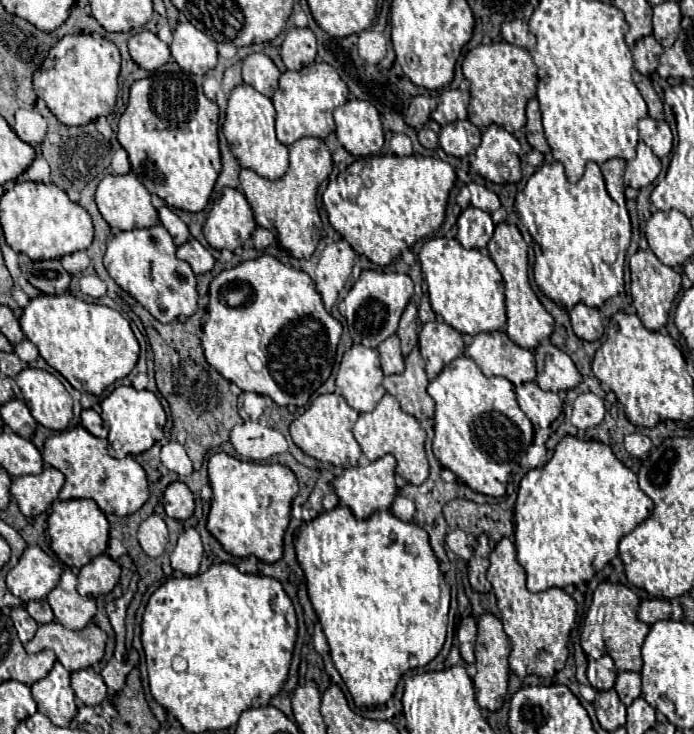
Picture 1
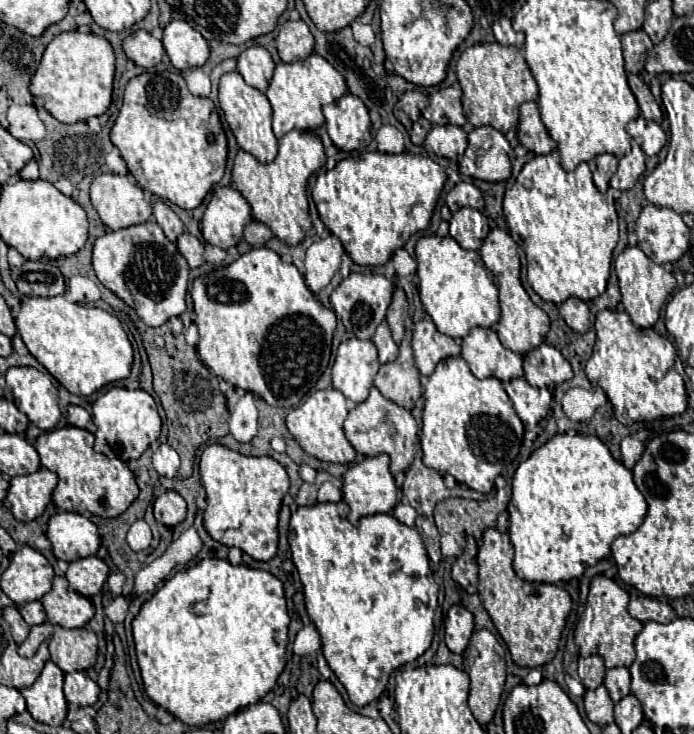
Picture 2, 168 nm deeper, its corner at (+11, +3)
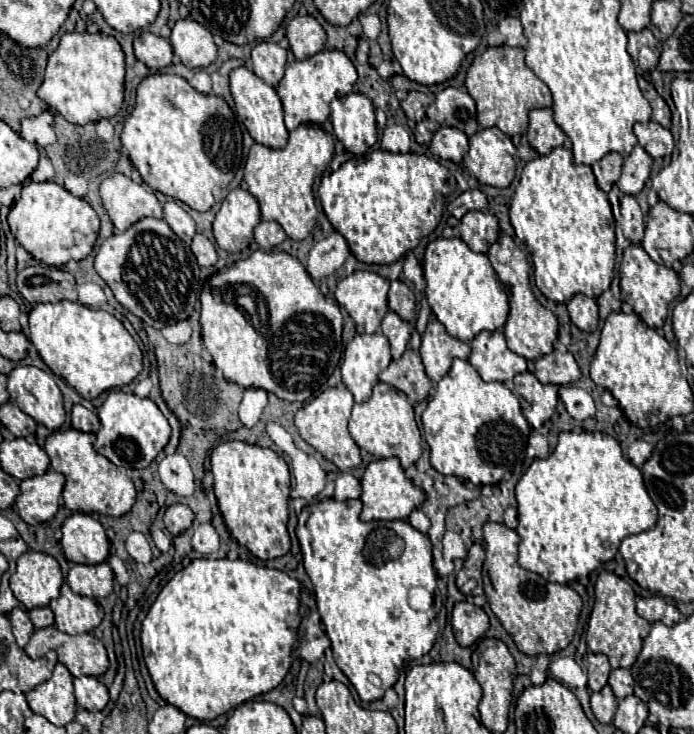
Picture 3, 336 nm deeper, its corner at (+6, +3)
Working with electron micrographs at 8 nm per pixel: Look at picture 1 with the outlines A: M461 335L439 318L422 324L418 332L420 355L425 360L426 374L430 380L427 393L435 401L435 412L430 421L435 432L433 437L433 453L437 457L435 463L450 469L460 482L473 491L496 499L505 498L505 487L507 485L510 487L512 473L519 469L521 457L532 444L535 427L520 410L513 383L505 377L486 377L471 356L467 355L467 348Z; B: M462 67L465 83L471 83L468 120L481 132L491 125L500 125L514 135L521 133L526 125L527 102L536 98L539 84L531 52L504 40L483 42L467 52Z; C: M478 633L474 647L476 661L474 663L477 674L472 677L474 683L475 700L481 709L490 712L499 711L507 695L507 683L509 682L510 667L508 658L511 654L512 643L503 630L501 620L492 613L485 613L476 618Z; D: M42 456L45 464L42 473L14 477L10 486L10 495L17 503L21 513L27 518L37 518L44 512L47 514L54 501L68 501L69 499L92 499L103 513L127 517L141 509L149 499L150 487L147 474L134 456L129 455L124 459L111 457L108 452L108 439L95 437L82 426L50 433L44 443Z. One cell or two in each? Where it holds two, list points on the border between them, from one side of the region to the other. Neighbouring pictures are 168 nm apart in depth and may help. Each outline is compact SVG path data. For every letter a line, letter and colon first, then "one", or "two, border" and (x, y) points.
A: two, border (466, 353), (453, 358), (430, 380)
B: one
C: one
D: two, border (45, 465), (54, 466), (64, 476), (64, 483), (58, 492), (58, 499)

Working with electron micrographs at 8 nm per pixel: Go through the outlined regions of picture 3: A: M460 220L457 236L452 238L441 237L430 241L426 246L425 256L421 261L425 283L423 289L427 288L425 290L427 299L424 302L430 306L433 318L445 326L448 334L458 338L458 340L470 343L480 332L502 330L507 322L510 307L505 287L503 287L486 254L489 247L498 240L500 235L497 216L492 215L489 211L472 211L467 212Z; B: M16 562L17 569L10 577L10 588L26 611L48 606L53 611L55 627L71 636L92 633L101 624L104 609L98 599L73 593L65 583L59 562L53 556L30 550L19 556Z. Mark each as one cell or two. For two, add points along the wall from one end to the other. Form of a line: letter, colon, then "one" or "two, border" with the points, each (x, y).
A: two, border (457, 235), (474, 251), (485, 254)
B: two, border (64, 581), (59, 594), (48, 606)

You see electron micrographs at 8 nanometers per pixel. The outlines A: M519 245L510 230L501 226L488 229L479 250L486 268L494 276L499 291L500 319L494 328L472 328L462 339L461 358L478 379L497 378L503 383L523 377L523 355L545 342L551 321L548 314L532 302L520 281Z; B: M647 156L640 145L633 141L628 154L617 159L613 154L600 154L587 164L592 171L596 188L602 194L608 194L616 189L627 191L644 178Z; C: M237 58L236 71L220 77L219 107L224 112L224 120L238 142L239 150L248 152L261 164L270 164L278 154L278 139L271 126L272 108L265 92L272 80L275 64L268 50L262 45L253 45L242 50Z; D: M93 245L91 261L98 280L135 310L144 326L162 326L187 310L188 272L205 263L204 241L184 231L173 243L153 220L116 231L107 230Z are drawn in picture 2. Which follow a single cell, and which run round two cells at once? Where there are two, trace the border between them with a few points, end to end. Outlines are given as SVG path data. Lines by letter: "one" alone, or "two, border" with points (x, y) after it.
A: two, border (494, 327), (499, 341), (505, 347), (522, 355)
B: two, border (619, 159), (616, 169), (608, 182), (610, 189)
C: two, border (237, 70), (248, 84), (264, 93)
D: two, border (176, 243), (177, 251), (184, 258), (189, 268)

